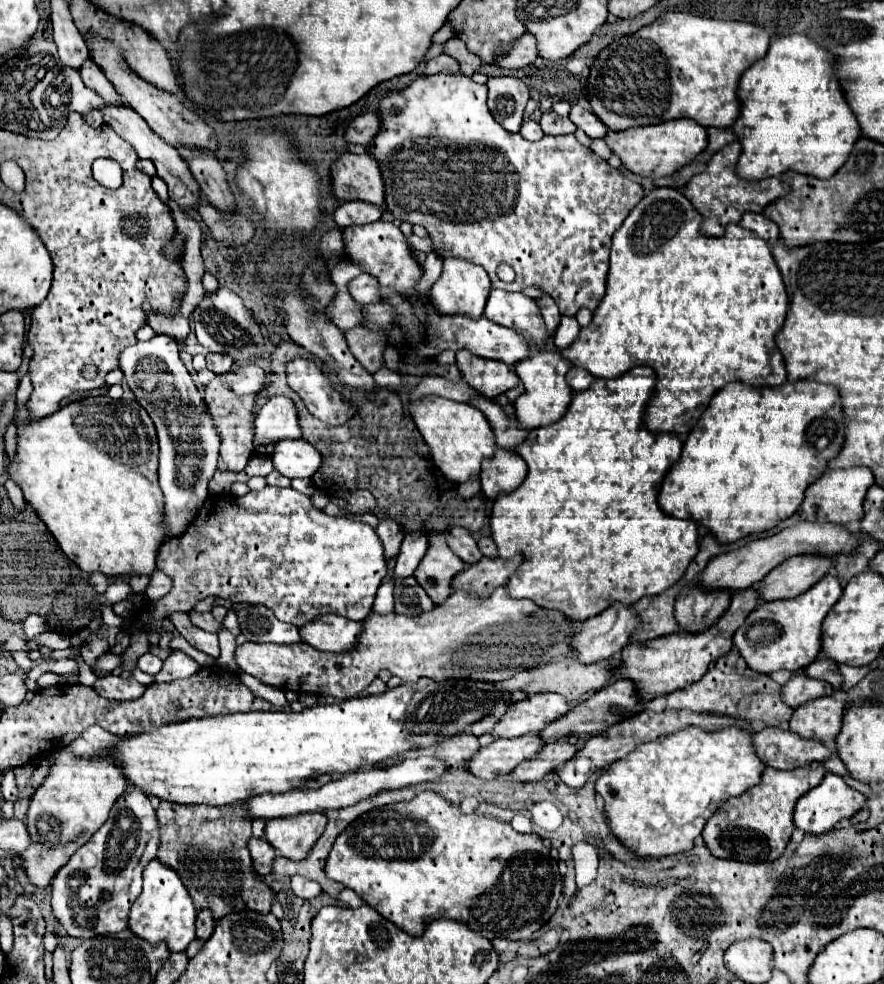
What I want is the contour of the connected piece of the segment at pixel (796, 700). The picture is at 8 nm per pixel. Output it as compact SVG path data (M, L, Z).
M799 672L795 674L783 688L781 688L781 700L791 706L791 708L797 708L801 706L803 702L809 702L809 700L815 700L815 698L821 698L821 696L831 696L833 694L833 688L823 682L823 680L815 680L815 678L809 678L807 674Z

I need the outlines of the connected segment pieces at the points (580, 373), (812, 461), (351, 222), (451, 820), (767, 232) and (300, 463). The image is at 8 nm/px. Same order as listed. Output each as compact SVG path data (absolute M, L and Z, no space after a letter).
M573 366L573 368L569 370L569 374L567 374L567 382L569 382L569 386L571 386L575 392L587 390L593 380L595 380L595 378L593 378L587 370L577 368L577 366Z
M799 380L775 388L751 388L733 382L711 398L709 408L689 432L679 460L663 478L657 504L673 518L691 516L697 524L707 526L719 544L731 544L747 534L771 530L797 512L805 488L813 484L825 472L827 462L839 454L843 438L845 416L839 392L833 390L833 386Z
M343 202L335 212L333 212L333 220L337 226L347 228L347 226L355 226L355 224L369 224L369 222L377 222L383 214L381 206L375 204L367 204L367 202Z
M421 792L419 796L415 796L409 802L397 802L397 804L389 804L383 808L375 808L369 810L367 814L359 816L343 834L341 838L335 840L331 854L325 862L325 872L331 880L345 884L347 888L355 890L369 906L377 908L377 912L381 912L387 920L391 920L393 924L397 924L401 930L405 930L411 936L421 936L425 932L425 928L439 918L453 918L459 920L467 926L471 926L475 932L483 934L485 938L507 938L507 940L529 940L543 924L549 922L549 918L553 916L559 896L561 896L561 874L557 868L557 862L549 856L549 848L543 844L543 840L537 834L519 834L511 828L511 824L501 822L497 818L487 818L481 816L477 812L473 814L463 814L459 810L459 806L453 806L449 800L445 800L443 796L439 796L437 792Z
M747 212L747 214L741 218L739 224L741 224L743 228L751 230L753 234L757 234L759 238L763 238L763 240L769 242L769 244L777 242L777 238L779 238L779 228L777 228L777 224L775 224L773 220L769 220L769 218L765 218L763 214Z
M281 440L271 454L273 468L287 478L309 478L321 466L321 454L305 440Z

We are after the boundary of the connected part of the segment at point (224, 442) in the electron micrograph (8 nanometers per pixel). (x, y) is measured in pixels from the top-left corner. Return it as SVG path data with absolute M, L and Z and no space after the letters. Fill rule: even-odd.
M215 378L211 384L207 384L203 400L207 404L209 416L213 418L213 426L221 438L219 470L233 470L233 472L243 470L253 454L253 428L249 426L249 422L251 422L251 412L255 408L255 394L237 396L219 378Z

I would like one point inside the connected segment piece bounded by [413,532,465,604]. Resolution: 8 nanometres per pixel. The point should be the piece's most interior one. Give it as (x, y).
(439, 565)

